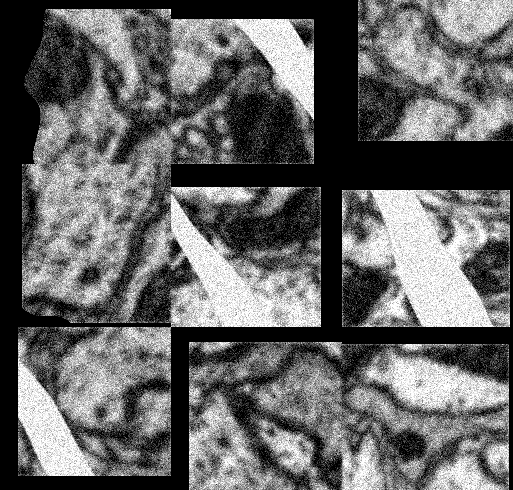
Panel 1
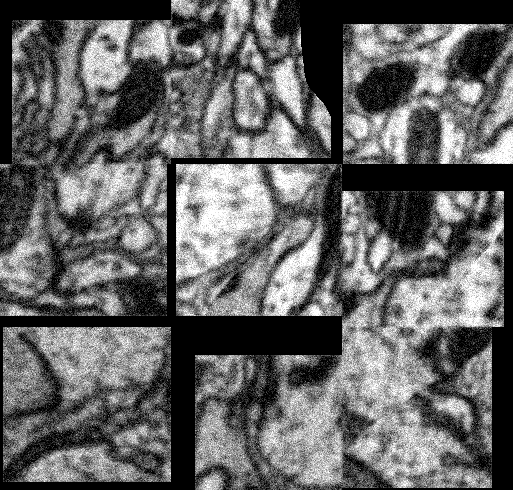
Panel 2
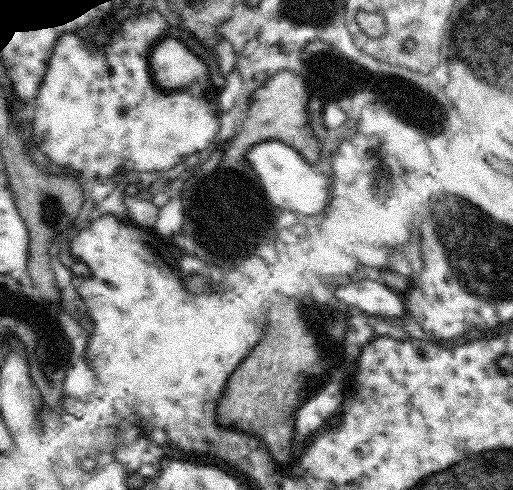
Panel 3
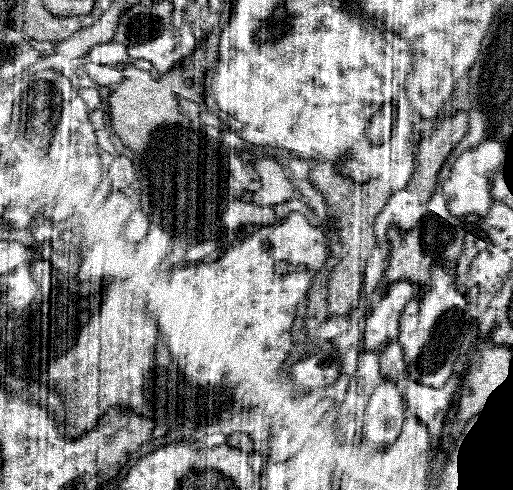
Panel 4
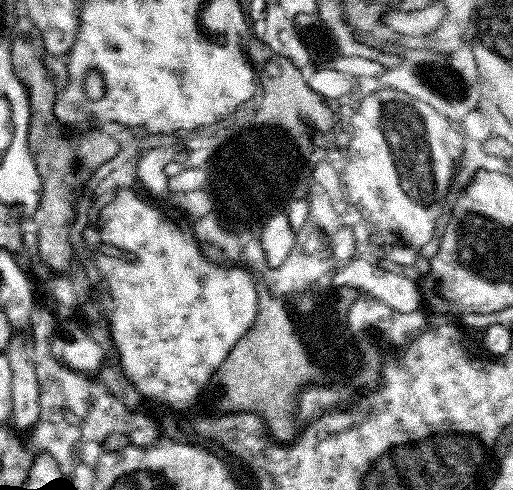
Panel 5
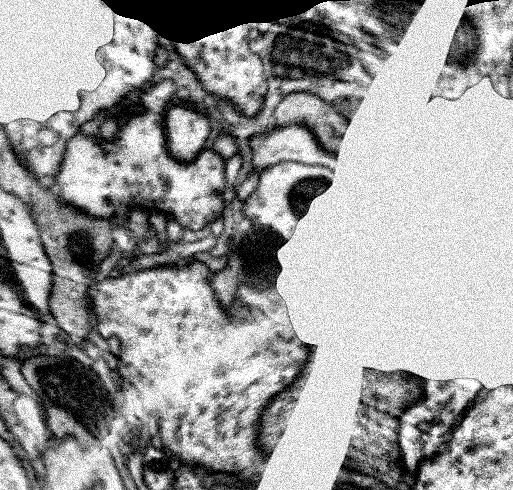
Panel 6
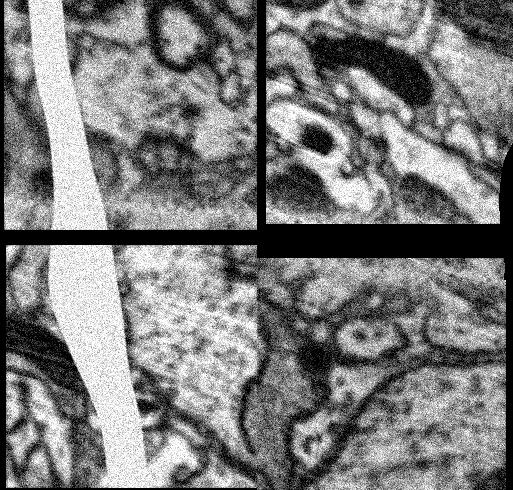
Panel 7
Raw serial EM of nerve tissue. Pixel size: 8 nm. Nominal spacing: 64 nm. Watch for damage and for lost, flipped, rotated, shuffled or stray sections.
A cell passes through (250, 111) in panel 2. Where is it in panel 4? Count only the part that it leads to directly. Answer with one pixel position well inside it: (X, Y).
(385, 411)

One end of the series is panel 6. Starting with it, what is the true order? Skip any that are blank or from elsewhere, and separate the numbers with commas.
6, 7, 1, 3, 2, 5, 4

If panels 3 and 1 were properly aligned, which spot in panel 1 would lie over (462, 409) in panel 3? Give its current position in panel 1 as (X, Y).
(76, 227)

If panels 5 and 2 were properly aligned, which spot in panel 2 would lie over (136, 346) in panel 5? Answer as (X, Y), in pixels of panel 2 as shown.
(141, 360)

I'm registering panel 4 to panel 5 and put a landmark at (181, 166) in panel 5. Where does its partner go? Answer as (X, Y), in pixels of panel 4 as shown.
(252, 180)

